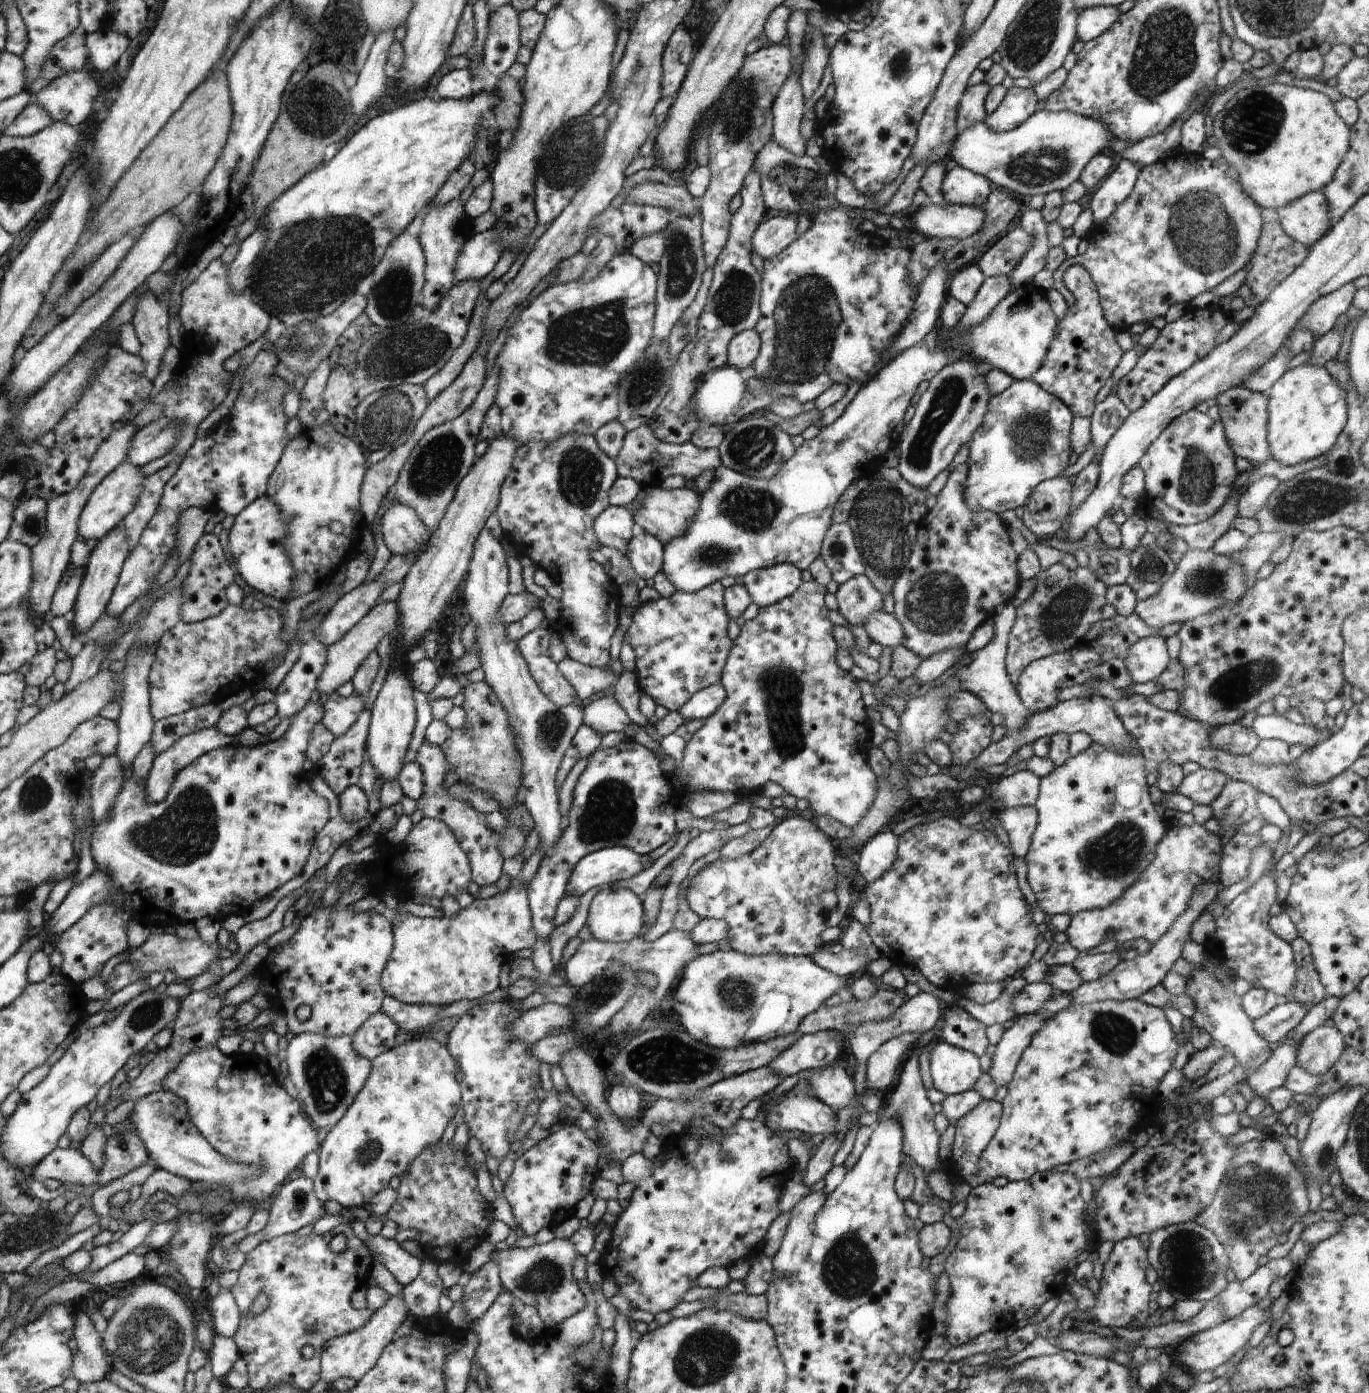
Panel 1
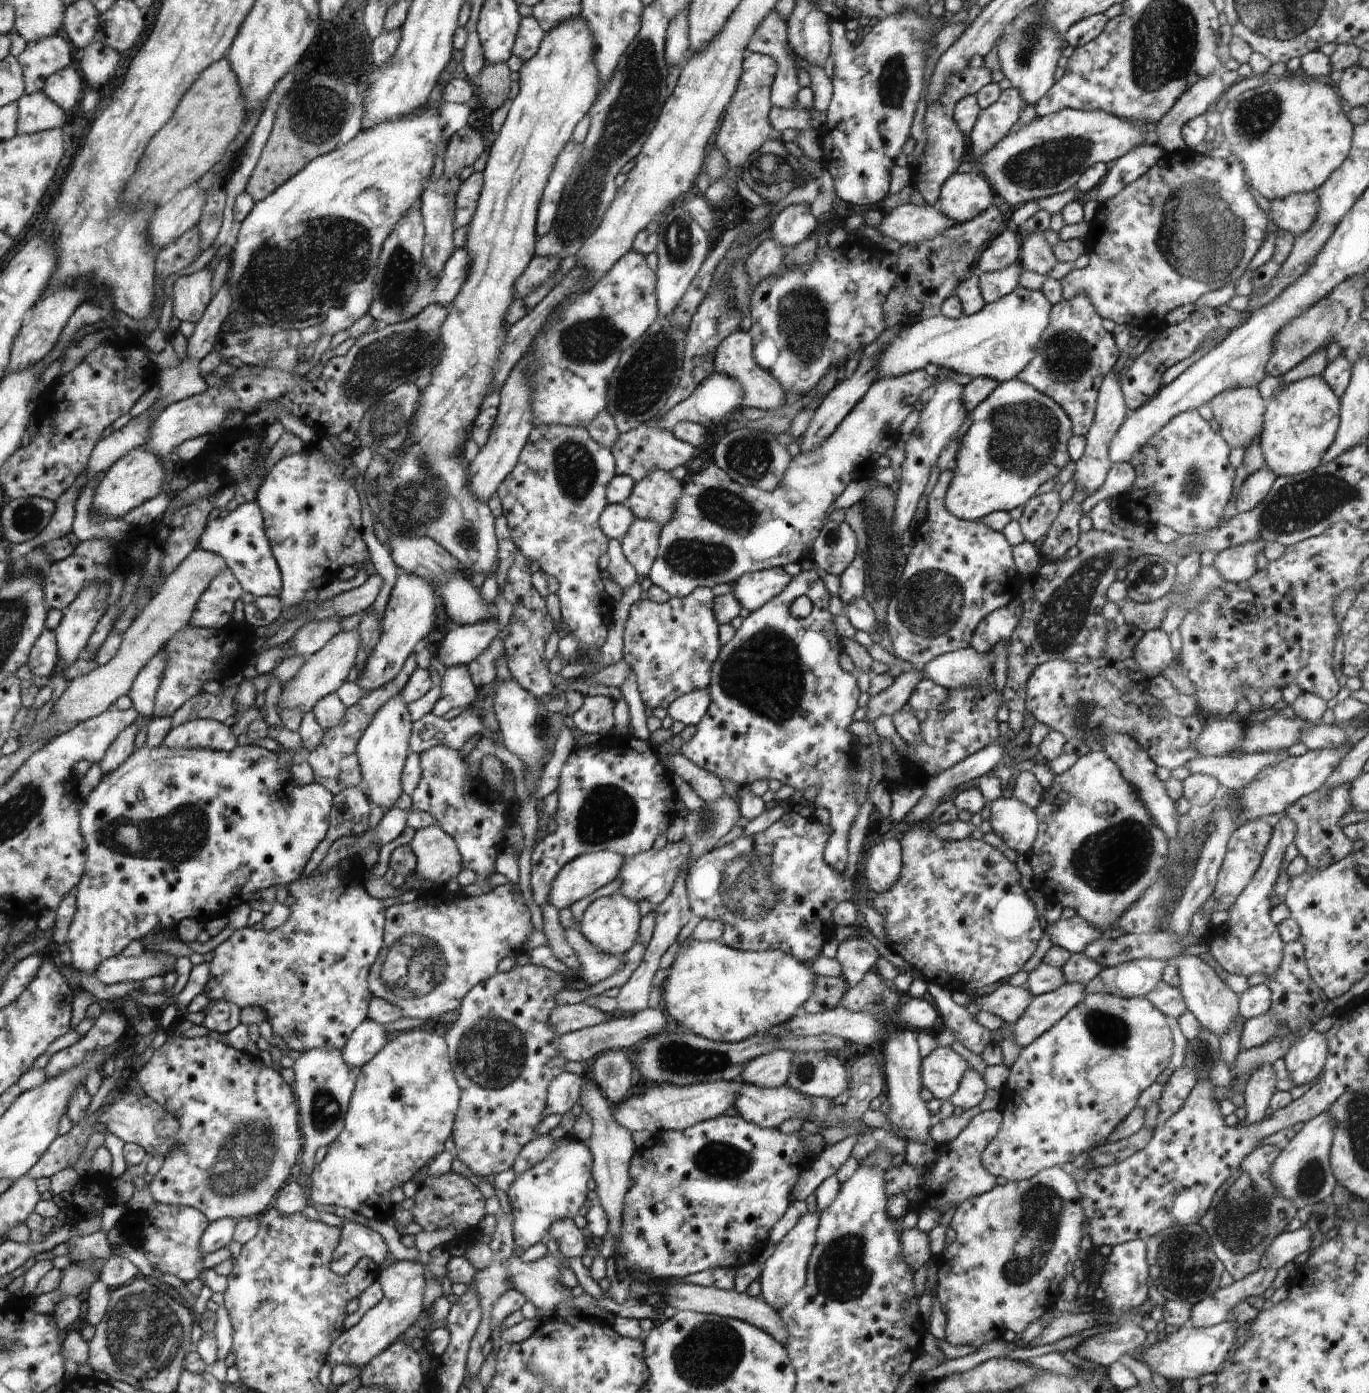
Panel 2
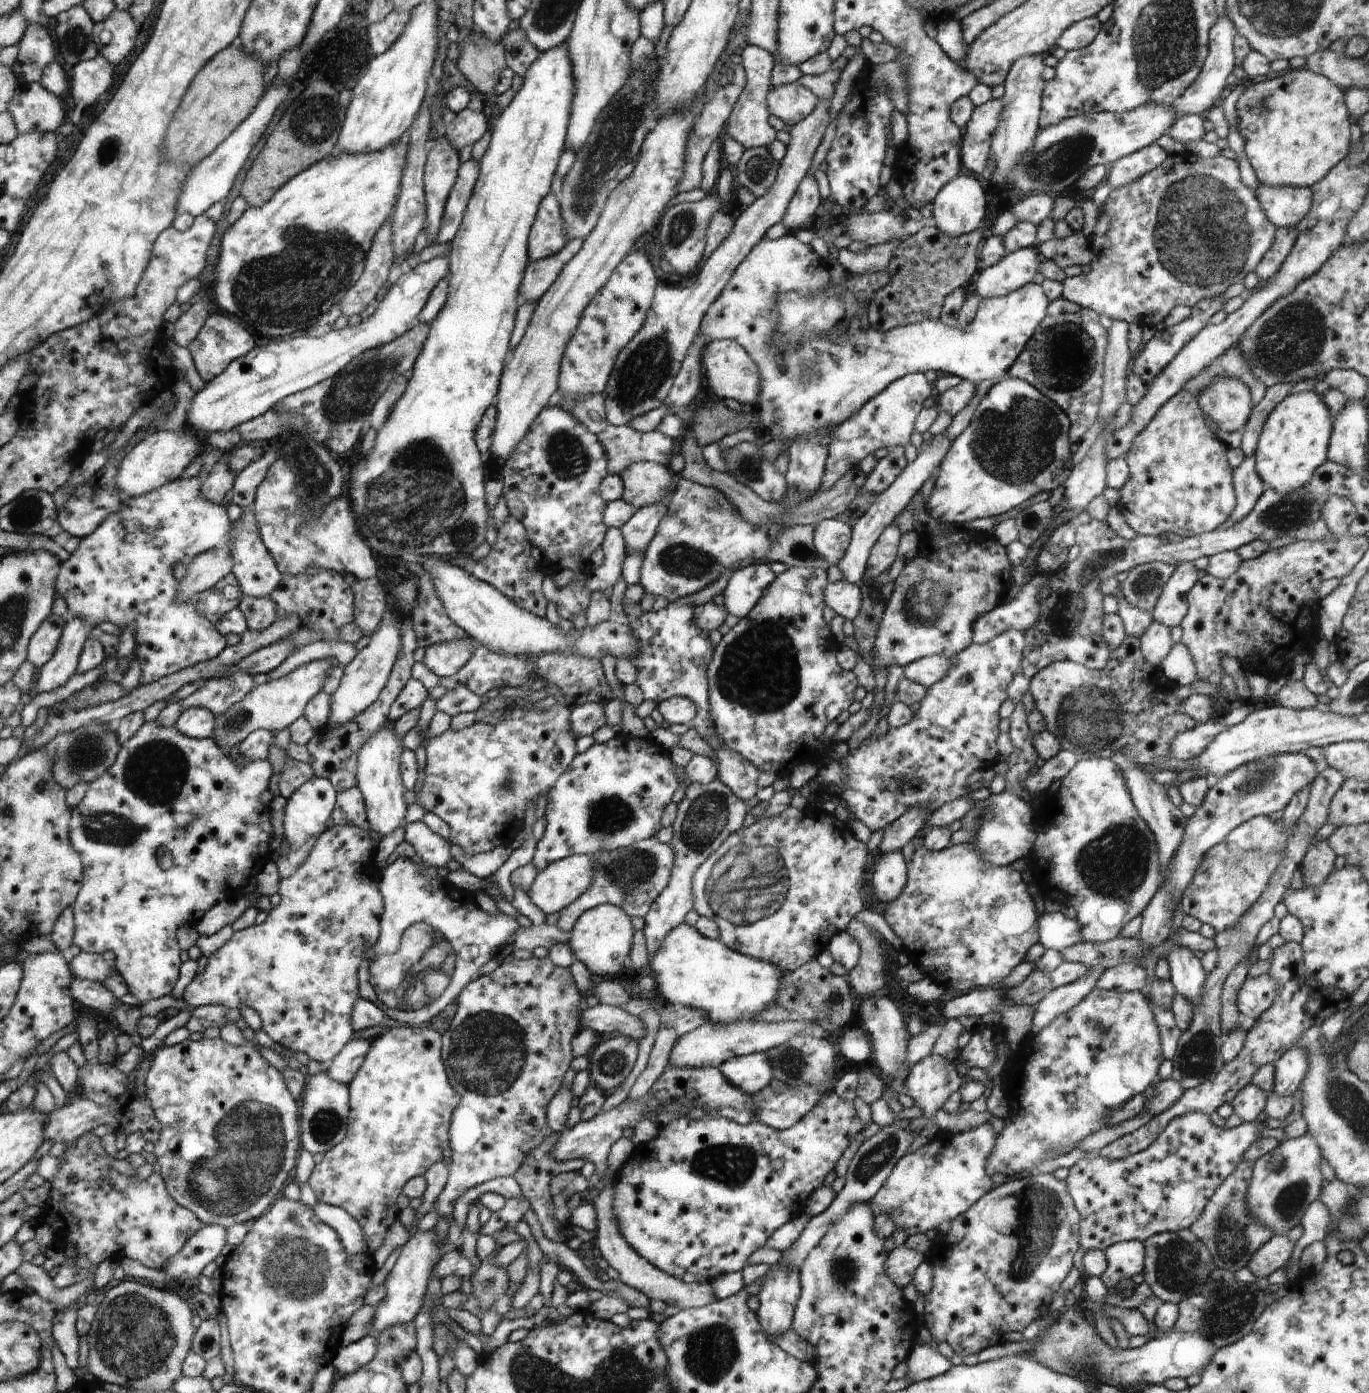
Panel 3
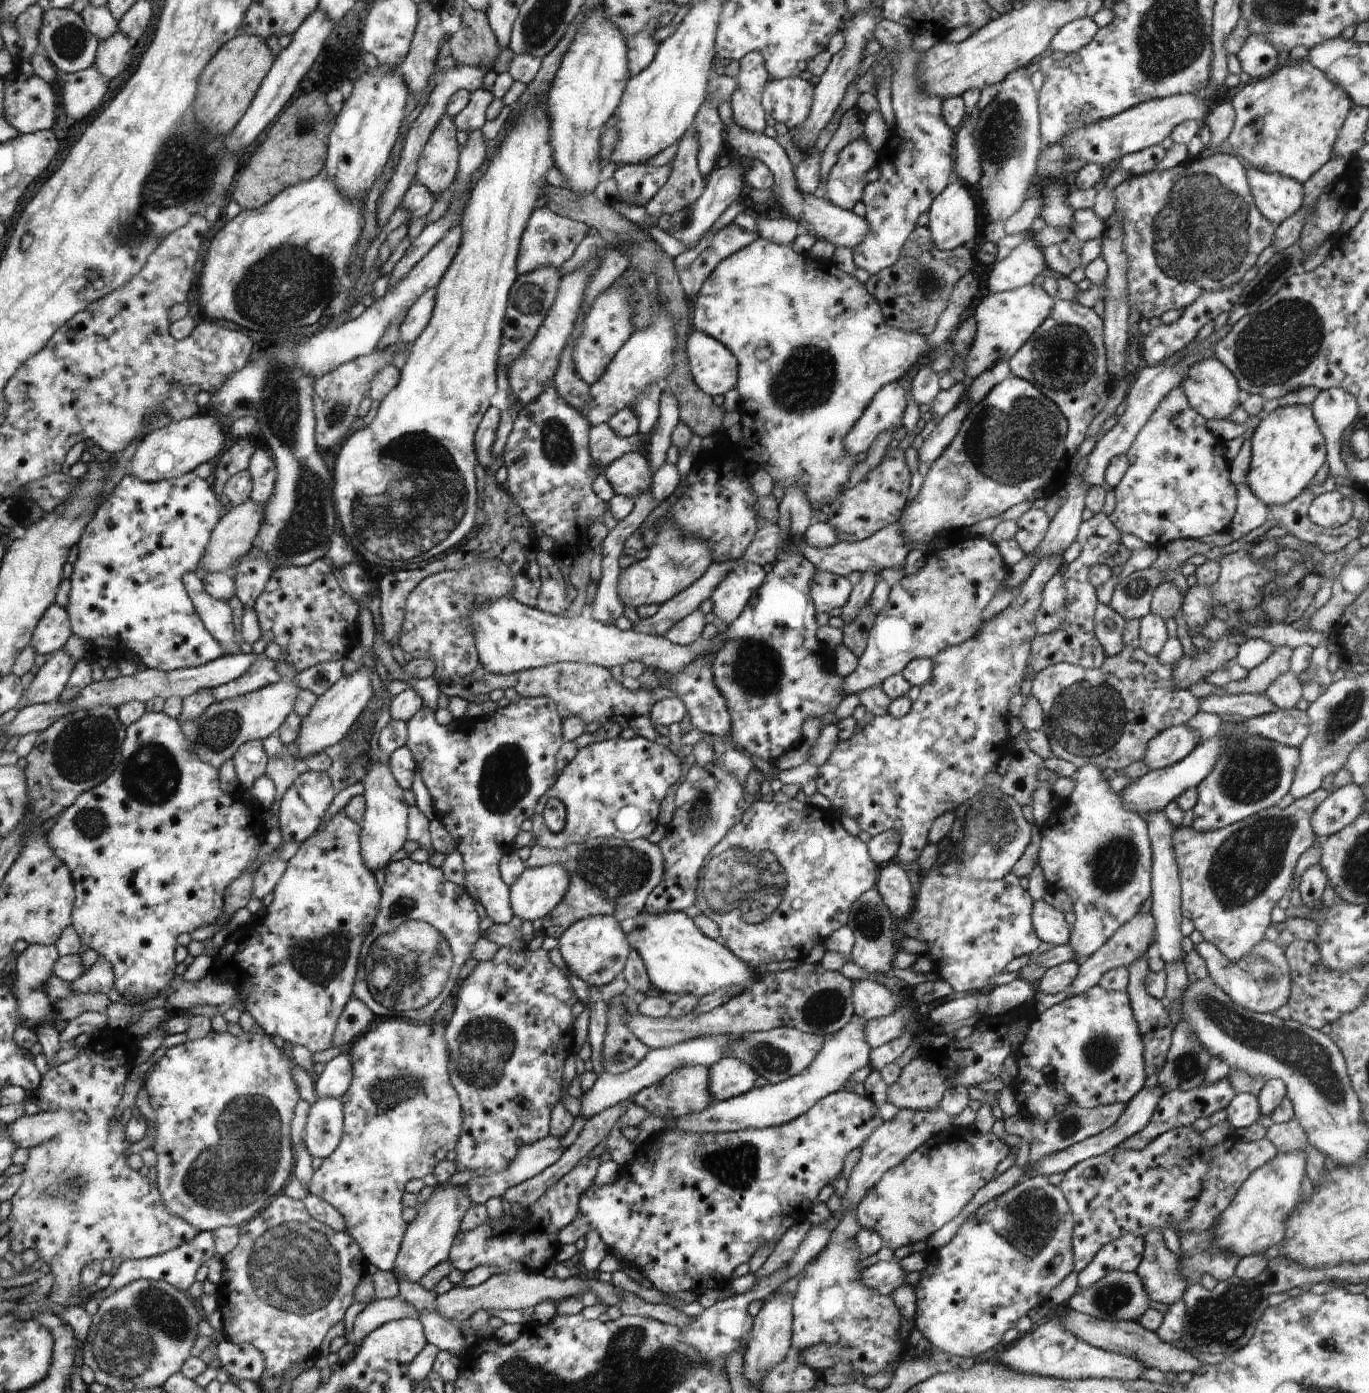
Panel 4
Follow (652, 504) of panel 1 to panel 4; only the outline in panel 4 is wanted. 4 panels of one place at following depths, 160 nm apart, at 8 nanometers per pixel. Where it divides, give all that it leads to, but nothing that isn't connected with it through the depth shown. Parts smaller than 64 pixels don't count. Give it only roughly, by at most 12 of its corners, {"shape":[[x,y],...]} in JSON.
{"shape":[[644,452],[612,462],[603,476],[615,495],[636,499],[655,473]]}

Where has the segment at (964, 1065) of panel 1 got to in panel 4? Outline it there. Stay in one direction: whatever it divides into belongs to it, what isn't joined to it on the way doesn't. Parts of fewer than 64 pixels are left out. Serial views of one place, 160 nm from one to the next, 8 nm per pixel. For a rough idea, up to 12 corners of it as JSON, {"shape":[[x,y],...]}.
{"shape":[[919,1057],[887,1086],[899,1110],[932,1110],[944,1095],[937,1064]]}

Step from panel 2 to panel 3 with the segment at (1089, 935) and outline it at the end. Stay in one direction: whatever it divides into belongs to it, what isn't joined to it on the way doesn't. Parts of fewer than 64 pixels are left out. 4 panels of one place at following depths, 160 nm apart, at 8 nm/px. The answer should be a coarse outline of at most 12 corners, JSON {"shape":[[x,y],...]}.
{"shape":[[1038,916],[1038,943],[1061,953],[1082,941],[1077,920]]}

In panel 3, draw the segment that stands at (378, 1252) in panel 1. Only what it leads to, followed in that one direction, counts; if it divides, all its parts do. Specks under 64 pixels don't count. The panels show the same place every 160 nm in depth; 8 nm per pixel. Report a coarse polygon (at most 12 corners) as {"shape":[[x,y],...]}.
{"shape":[[318,1201],[313,1210],[339,1234],[349,1258],[370,1250],[360,1222],[343,1207]]}

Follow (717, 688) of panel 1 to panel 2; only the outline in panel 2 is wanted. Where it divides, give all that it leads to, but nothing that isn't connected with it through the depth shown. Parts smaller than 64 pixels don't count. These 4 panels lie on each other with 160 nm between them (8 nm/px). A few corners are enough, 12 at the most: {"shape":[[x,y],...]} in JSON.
{"shape":[[708,689],[686,693],[668,705],[674,721],[694,724],[711,703]]}

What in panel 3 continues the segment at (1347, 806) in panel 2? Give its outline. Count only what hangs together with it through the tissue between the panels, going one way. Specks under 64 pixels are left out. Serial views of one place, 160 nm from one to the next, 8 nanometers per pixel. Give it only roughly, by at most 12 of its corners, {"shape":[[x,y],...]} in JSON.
{"shape":[[1327,839],[1309,846],[1300,866],[1304,886],[1317,887],[1334,871]]}

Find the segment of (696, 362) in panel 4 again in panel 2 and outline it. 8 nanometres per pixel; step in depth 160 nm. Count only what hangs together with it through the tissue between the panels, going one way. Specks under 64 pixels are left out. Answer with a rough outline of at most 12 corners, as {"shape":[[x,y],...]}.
{"shape":[[736,330],[716,352],[714,372],[743,388],[744,405],[786,404],[780,383],[755,361],[751,334]]}

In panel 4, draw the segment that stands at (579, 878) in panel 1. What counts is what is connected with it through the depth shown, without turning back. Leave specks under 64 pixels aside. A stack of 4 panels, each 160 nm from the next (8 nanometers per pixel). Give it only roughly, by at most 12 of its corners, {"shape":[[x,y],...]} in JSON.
{"shape":[[560,864],[525,868],[511,886],[523,922],[547,917],[571,888]]}

